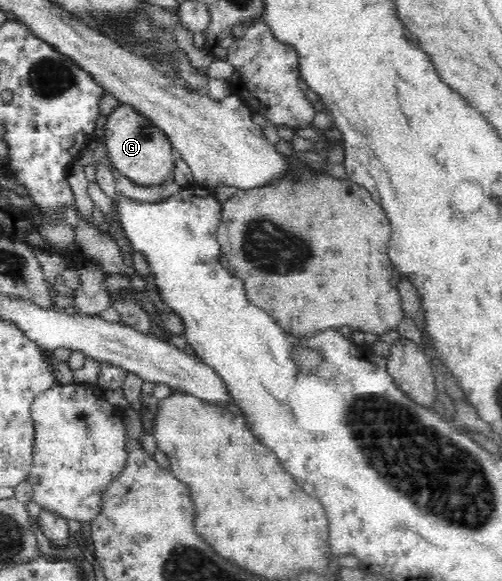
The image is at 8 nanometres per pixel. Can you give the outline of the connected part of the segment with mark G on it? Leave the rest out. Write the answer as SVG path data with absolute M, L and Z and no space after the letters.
M119 102L106 116L104 142L109 156L108 164L134 184L151 187L168 182L169 174L175 167L173 146L165 132L133 106Z

